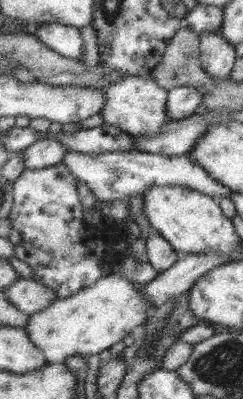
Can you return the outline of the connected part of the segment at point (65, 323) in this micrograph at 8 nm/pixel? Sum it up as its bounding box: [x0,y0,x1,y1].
[24,273,152,365]

